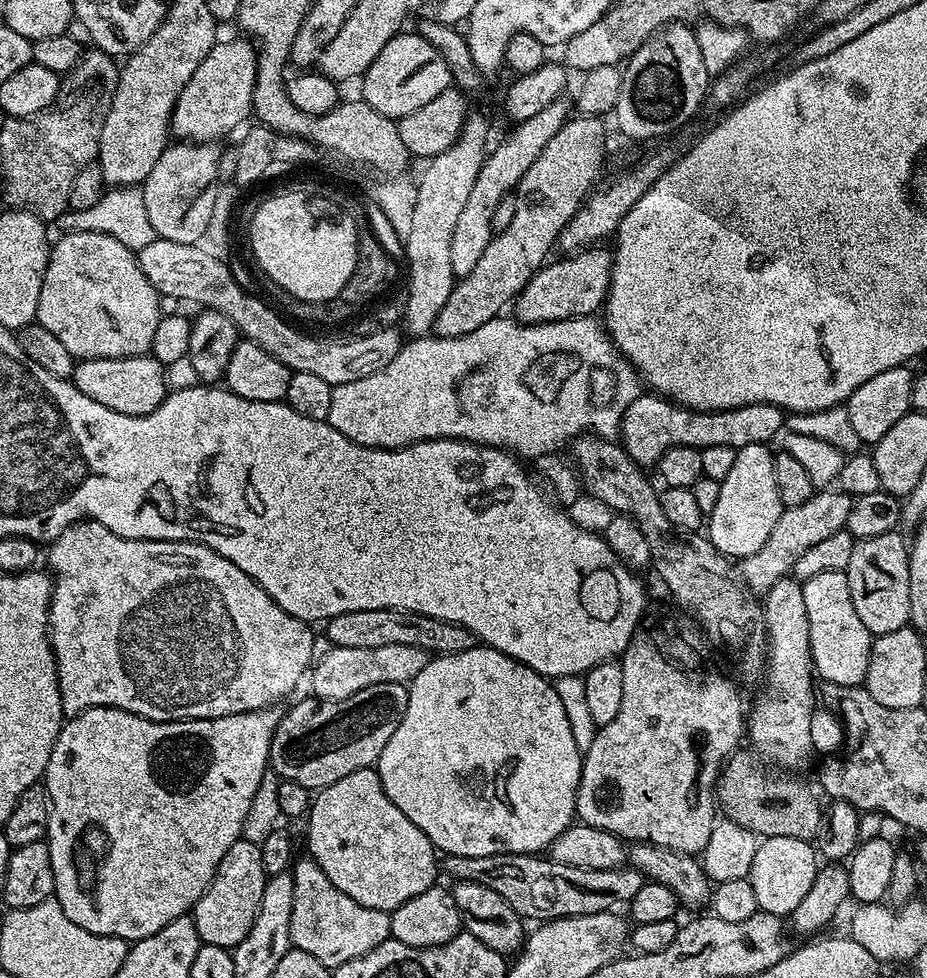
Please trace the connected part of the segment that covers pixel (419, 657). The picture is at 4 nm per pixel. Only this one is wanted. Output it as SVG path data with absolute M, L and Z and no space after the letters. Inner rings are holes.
M332 646L327 650L329 652L321 660L319 657L315 661L310 672L311 695L318 700L345 700L350 698L350 694L358 694L358 690L366 690L366 686L378 686L378 682L408 684L430 659L429 653L423 652L418 646L378 646L374 650Z

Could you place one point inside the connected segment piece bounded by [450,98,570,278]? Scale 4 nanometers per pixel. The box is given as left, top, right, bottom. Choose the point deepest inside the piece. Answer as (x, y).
(503, 168)

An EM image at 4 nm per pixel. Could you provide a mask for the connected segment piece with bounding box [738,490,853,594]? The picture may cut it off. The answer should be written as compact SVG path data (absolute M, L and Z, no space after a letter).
M817 490L812 493L809 500L802 502L802 506L784 508L778 522L774 522L772 536L764 543L762 550L743 557L739 561L740 579L754 594L768 593L774 586L774 582L778 582L782 577L791 573L794 562L798 562L798 558L802 558L802 553L810 550L810 546L830 538L830 534L845 531L844 523L850 514L852 501L853 497L839 490Z

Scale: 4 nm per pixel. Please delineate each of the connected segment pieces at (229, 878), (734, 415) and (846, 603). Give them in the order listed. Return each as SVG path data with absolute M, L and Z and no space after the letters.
M243 838L236 840L234 846L222 854L222 862L218 862L214 878L190 913L201 944L213 944L231 950L242 938L246 938L246 934L250 934L250 926L254 926L268 877L262 866L259 844Z
M641 394L634 398L632 405L624 412L618 436L634 463L641 466L656 466L664 457L664 452L674 446L698 449L730 446L738 449L742 446L768 444L776 435L781 435L780 427L783 429L785 424L784 409L773 404L747 404L721 412L695 412L692 408L675 404L666 396Z
M847 571L818 574L803 581L803 586L802 598L806 598L806 615L810 617L810 648L815 675L819 679L821 676L824 684L863 685L874 637L866 626L862 626L858 610L854 610Z

